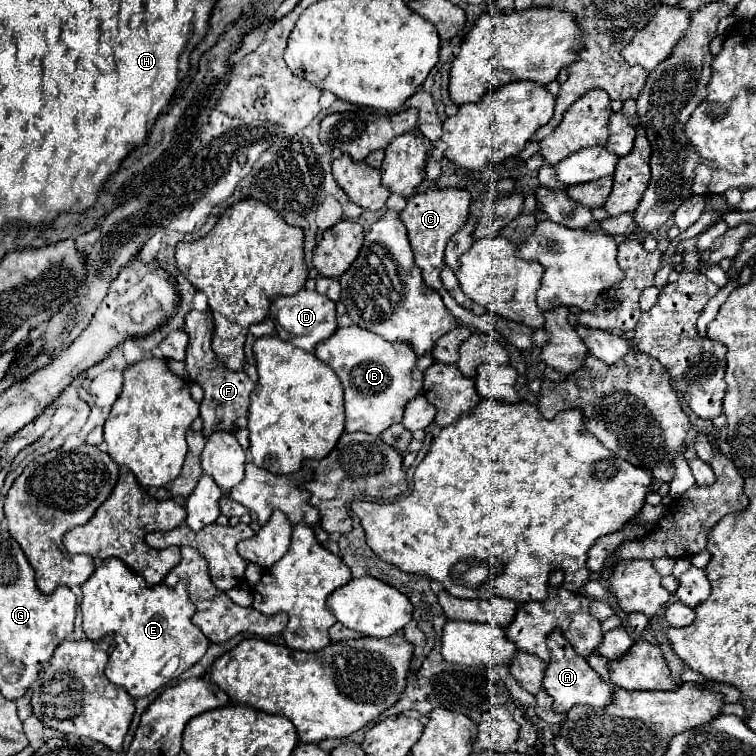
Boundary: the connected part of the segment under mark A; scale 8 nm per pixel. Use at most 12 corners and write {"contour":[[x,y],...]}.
{"contour":[[561,629],[547,637],[543,687],[553,711],[605,707],[613,685],[577,655]]}

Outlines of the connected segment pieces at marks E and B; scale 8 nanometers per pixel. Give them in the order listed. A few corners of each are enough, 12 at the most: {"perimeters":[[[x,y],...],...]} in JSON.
{"perimeters":[[[103,559],[83,633],[117,637],[105,675],[135,699],[209,647],[183,581],[147,587]],[[339,327],[315,355],[345,389],[345,431],[403,419],[423,373],[405,343]]]}

